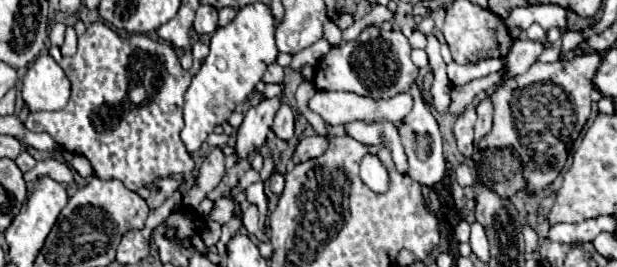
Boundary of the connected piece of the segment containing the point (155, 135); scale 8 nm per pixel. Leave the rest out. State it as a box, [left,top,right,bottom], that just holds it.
[25,22,193,190]

